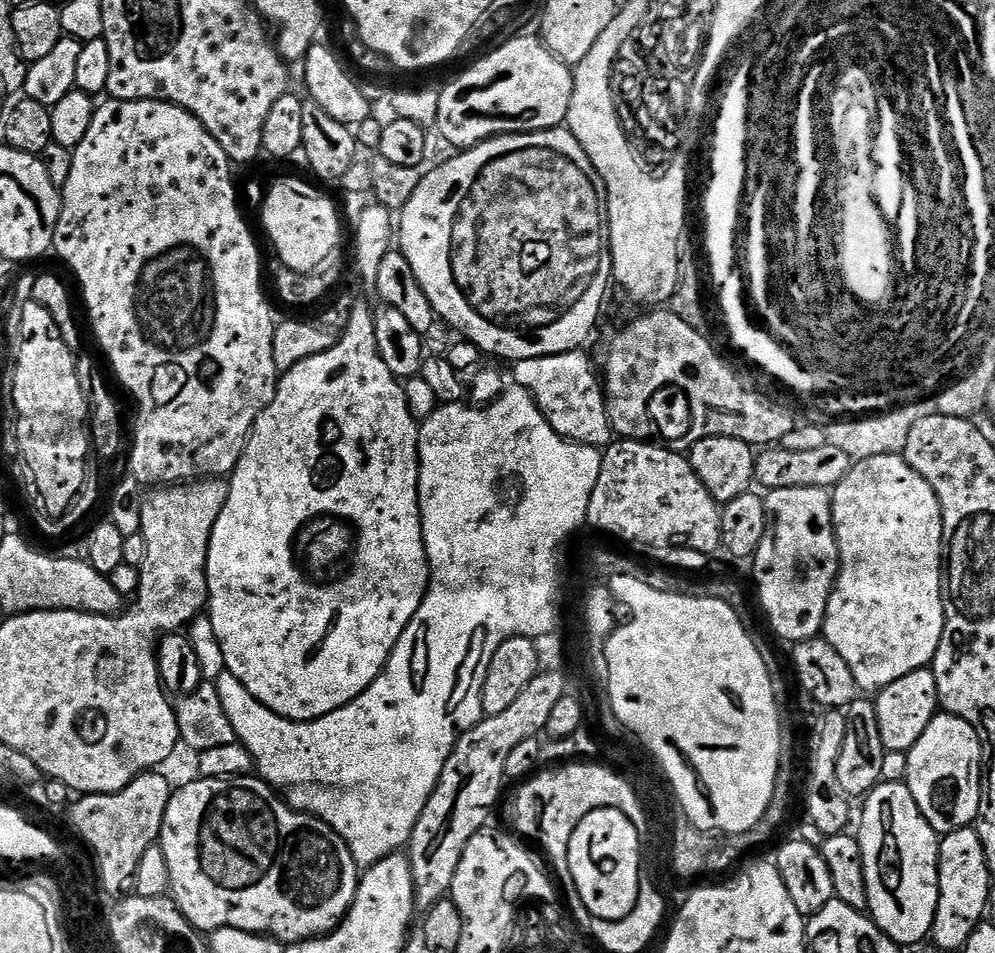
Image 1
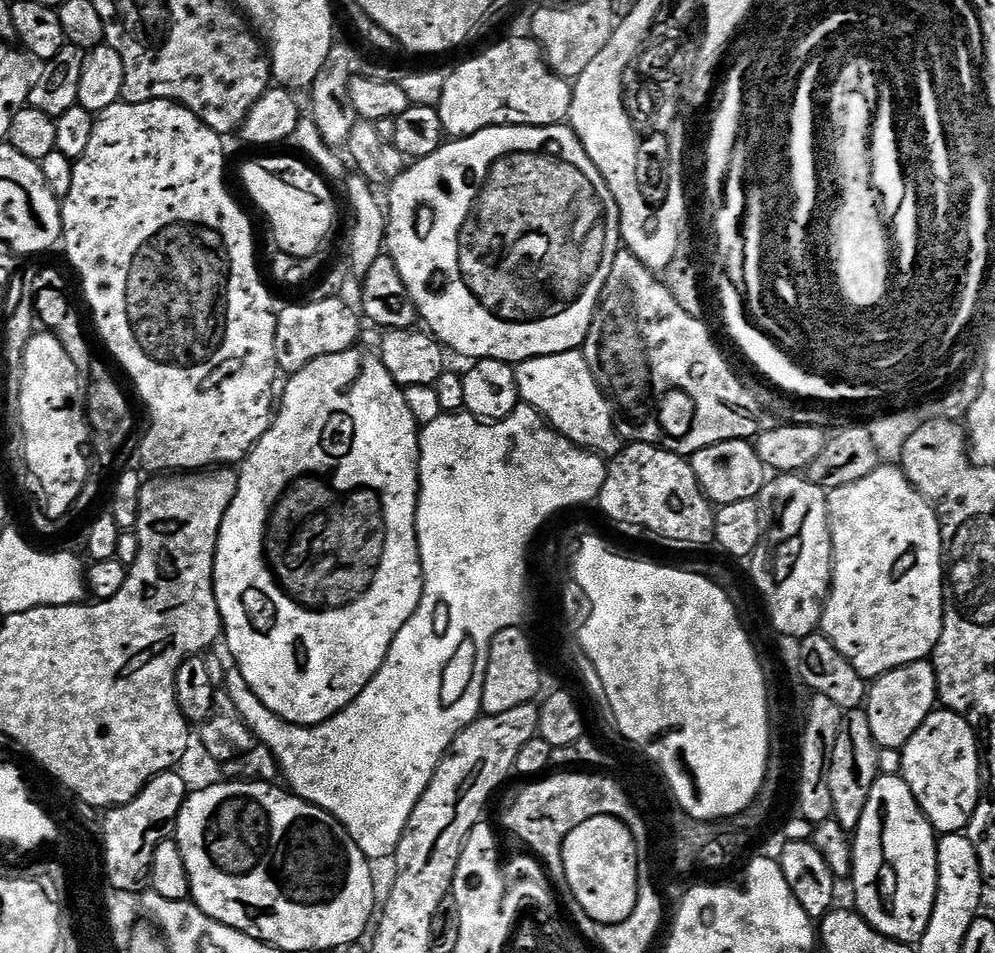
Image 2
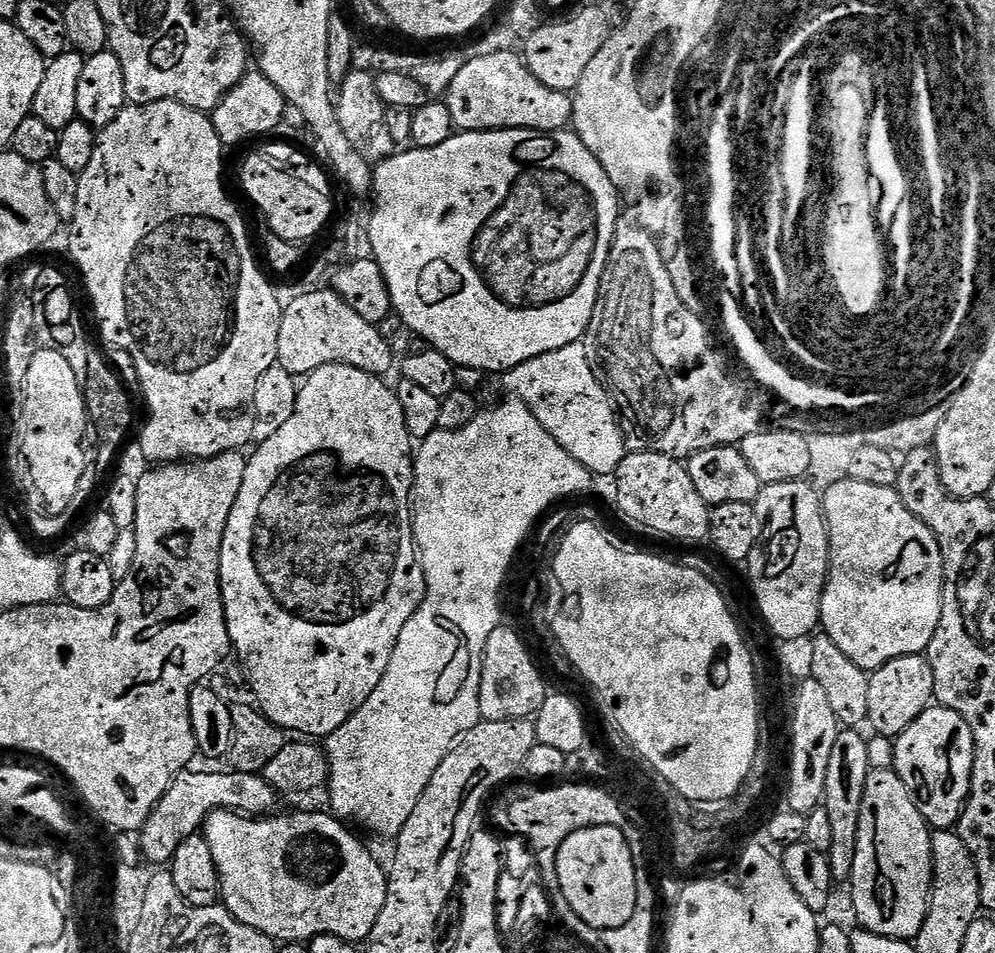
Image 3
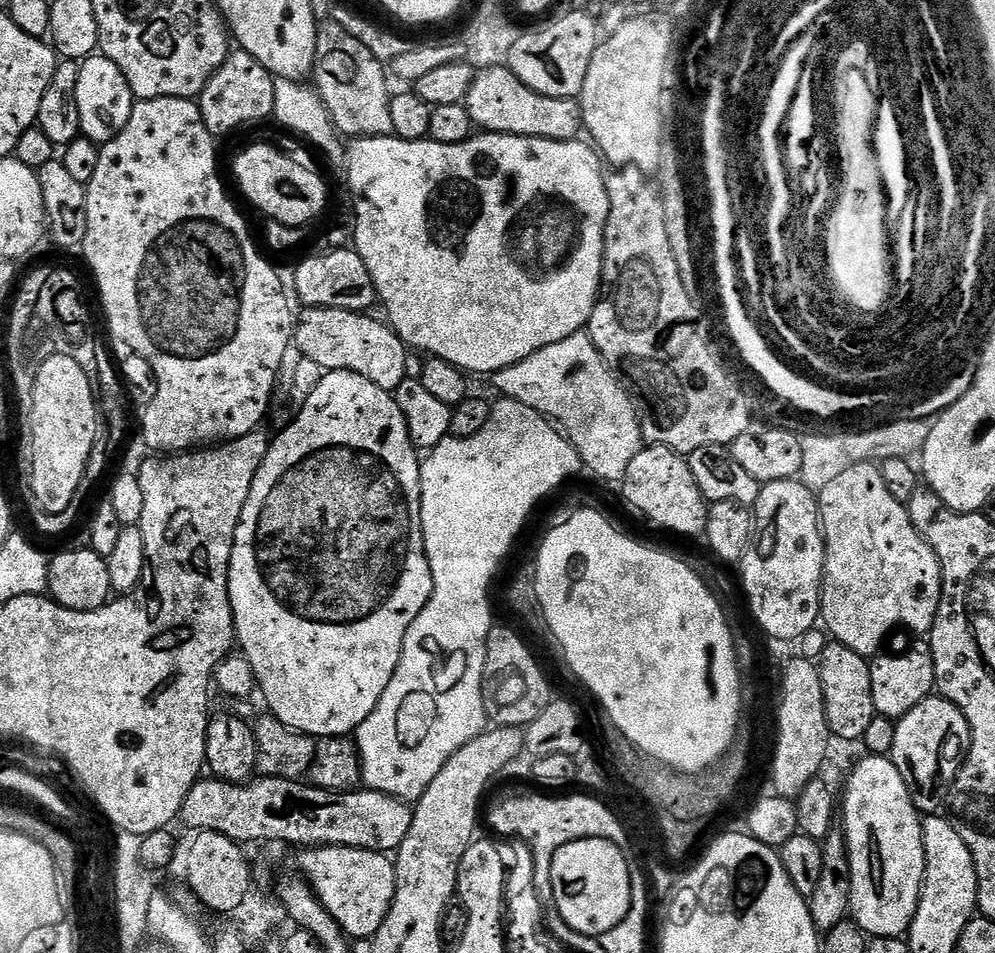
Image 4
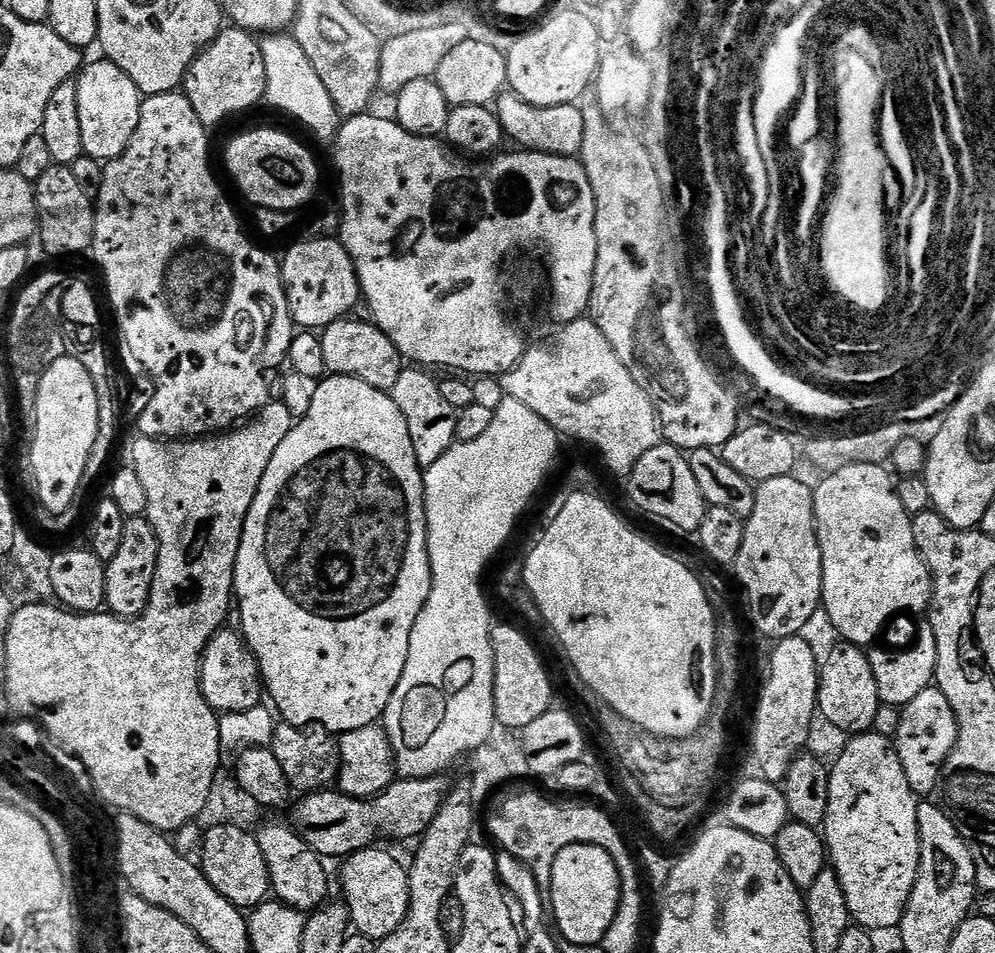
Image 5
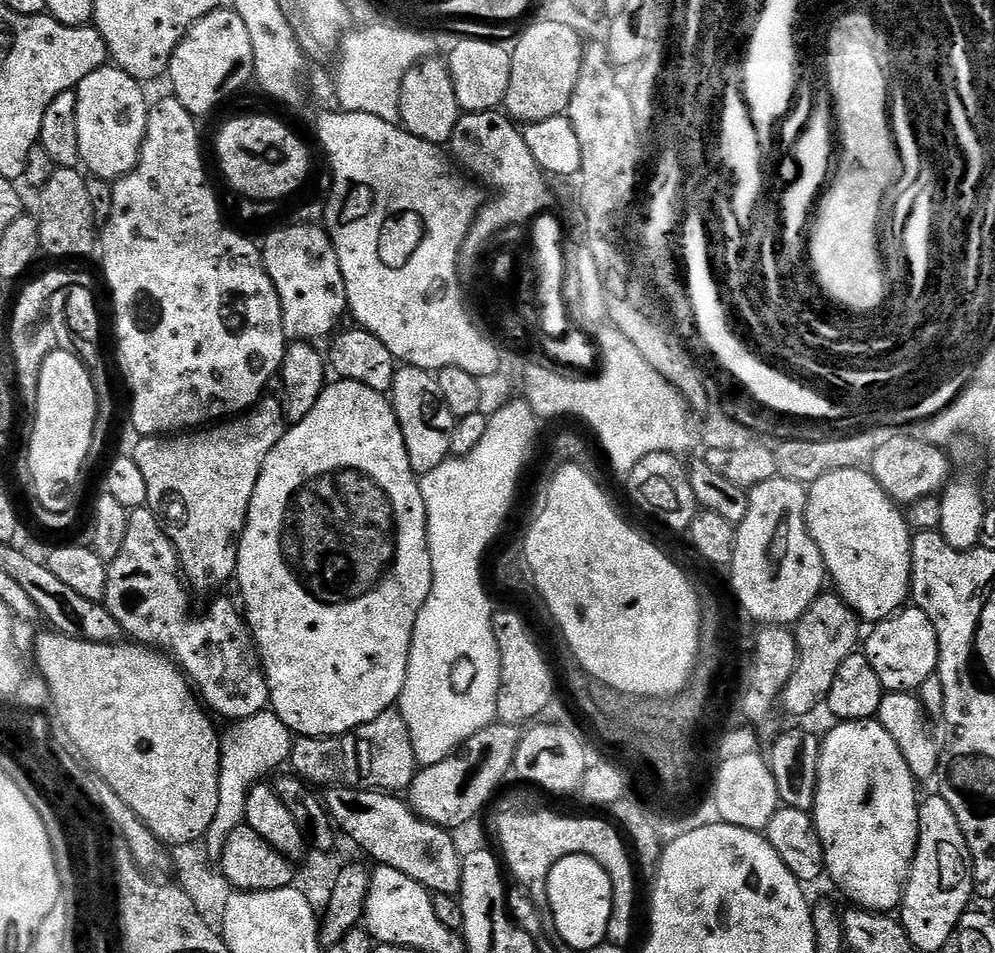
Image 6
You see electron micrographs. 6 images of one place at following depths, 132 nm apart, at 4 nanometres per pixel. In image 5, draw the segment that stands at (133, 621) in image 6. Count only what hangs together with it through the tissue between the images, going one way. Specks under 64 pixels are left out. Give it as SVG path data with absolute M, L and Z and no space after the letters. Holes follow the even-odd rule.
M147 515L129 516L122 526L122 543L118 546L118 554L106 561L106 598L107 611L113 616L131 618L140 616L148 604L150 590L154 582L154 574L158 566L158 538L150 526ZM221 630L213 636L200 666L200 688L206 702L220 714L252 710L260 706L266 696L256 655L239 631L228 631Z

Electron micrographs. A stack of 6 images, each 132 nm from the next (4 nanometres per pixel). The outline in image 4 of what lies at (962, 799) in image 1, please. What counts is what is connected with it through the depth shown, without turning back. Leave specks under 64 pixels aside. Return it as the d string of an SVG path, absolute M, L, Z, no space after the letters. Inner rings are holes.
M939 694L927 696L925 700L918 702L918 706L914 706L914 710L910 710L910 714L906 714L902 719L896 721L894 746L890 759L894 762L898 774L902 774L917 812L936 814L941 811L940 807L943 804L945 807L950 796L950 789L956 783L956 775L960 773L960 768L964 765L964 757L967 756L971 746L970 726L966 722L962 710L958 710L958 706L954 706Z

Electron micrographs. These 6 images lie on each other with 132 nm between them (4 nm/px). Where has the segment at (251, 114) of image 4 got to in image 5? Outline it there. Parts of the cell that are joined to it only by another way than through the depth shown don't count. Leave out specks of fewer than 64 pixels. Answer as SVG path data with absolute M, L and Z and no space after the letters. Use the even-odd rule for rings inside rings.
M225 27L216 35L214 42L210 42L210 46L200 51L186 74L182 91L190 106L194 106L194 114L198 114L206 126L220 124L239 112L250 111L267 94L266 65L260 40L244 28Z

